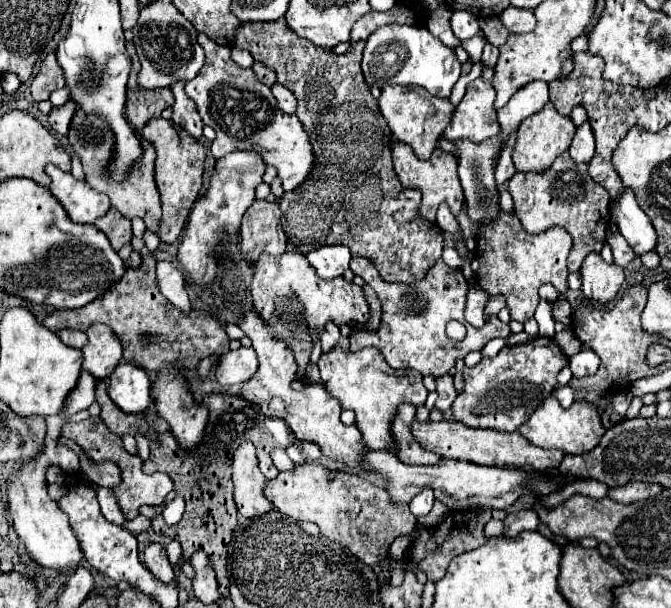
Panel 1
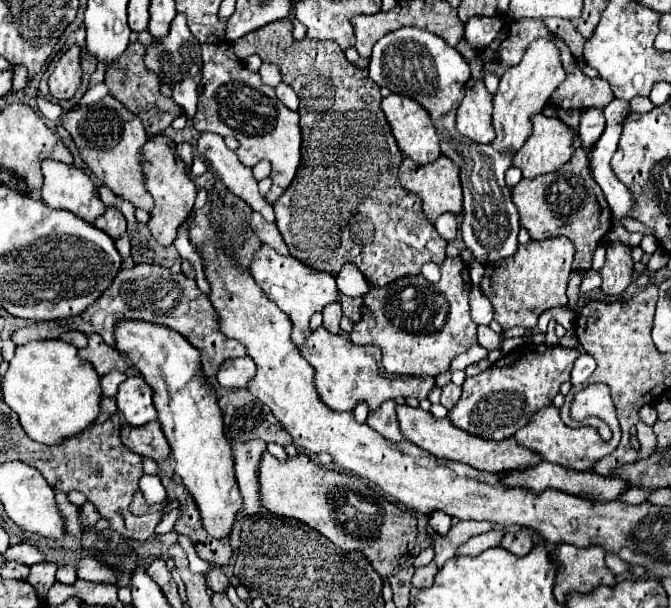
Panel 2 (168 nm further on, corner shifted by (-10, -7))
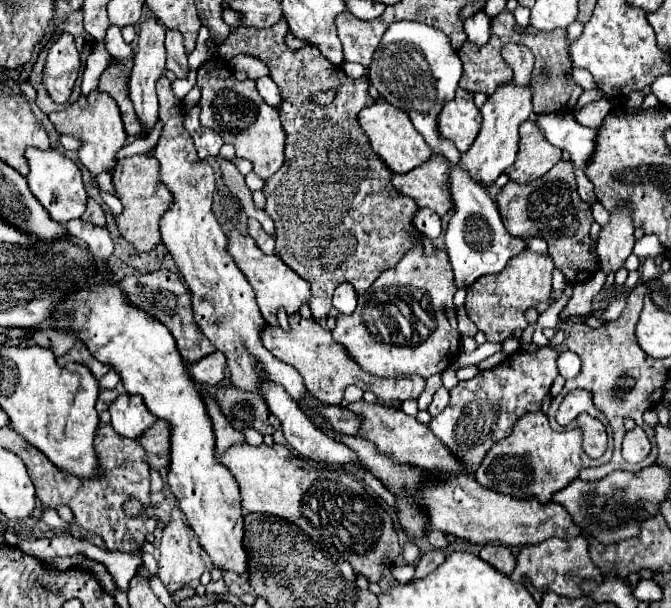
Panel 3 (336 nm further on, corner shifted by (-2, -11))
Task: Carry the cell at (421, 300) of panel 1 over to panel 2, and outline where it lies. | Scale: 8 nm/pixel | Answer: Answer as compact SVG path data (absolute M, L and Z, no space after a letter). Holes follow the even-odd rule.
M446 258L440 270L442 278L438 282L428 282L424 276L406 276L384 288L372 284L370 292L364 296L364 304L372 310L372 316L362 316L362 320L354 324L350 340L360 346L378 344L382 350L382 366L388 374L438 376L450 370L450 364L458 354L477 344L477 324L470 318L470 306L468 306L468 294L472 288L468 266L460 258Z

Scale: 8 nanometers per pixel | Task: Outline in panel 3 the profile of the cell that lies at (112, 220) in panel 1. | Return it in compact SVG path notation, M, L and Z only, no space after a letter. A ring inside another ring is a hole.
M92 198L88 200L88 208L86 208L86 212L82 214L82 220L92 222L92 224L96 224L96 226L104 226L104 224L106 224L106 220L104 220L104 210L102 210L100 204L94 202Z

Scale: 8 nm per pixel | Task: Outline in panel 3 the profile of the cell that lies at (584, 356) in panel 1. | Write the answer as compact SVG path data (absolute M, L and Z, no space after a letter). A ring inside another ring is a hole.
M570 350L560 352L560 356L558 356L558 372L560 372L562 378L574 378L580 372L580 358Z

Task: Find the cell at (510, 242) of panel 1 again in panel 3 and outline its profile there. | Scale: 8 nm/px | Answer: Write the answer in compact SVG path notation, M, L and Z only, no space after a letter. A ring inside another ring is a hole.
M526 250L526 252L510 258L506 268L500 274L480 276L474 284L468 286L468 296L466 296L464 308L470 316L470 320L478 326L478 330L484 332L488 342L502 342L502 340L514 336L516 332L524 330L528 326L524 312L538 304L550 302L552 270L554 270L554 262L550 256Z

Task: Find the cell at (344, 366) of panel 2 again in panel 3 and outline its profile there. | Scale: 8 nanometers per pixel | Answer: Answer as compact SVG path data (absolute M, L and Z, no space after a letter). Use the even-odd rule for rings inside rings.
M300 314L296 316L288 316L290 328L282 330L280 326L272 326L272 324L264 324L262 328L262 344L282 362L294 366L308 392L322 400L324 404L340 404L342 396L344 396L344 388L354 384L362 390L370 390L378 396L378 400L382 402L392 402L392 400L418 400L418 396L422 394L426 380L420 376L398 376L398 378L378 378L378 376L370 376L368 372L360 370L360 366L348 356L348 352L344 352L344 348L340 344L336 344L336 340L332 338L330 330L322 328L316 320L312 318L302 318Z

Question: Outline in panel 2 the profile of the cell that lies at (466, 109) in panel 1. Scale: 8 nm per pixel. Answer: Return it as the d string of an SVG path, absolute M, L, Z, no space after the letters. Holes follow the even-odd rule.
M468 80L466 96L456 112L458 132L478 144L490 144L496 136L492 126L492 102L494 94L486 90L484 80Z

